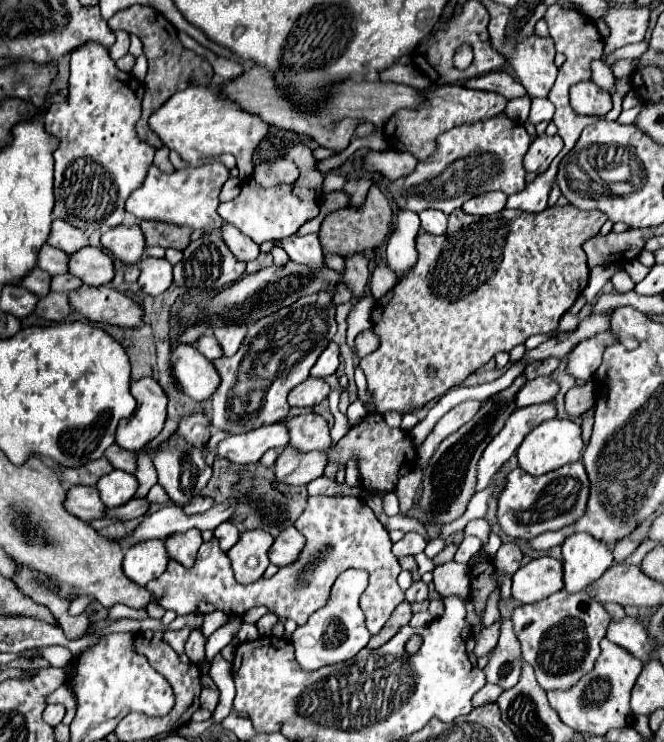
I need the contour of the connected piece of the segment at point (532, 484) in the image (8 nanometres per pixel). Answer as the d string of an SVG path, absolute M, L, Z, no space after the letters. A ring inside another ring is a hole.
M575 462L573 466L563 466L561 470L543 476L531 476L521 468L517 468L509 472L507 486L499 496L497 520L501 524L501 530L507 532L509 536L529 540L543 532L549 530L555 532L577 522L585 514L587 500L589 500L589 478L581 462Z

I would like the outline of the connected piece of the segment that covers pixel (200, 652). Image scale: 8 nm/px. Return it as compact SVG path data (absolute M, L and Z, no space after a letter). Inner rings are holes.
M191 630L191 636L185 644L185 654L189 656L189 660L193 660L193 662L203 660L205 658L205 644L207 644L207 638L203 636L203 632Z

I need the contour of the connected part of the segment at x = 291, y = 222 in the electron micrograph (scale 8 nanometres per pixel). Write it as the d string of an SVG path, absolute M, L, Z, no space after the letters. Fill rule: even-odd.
M247 178L241 182L241 194L231 200L223 202L219 206L219 214L227 224L233 224L239 228L245 236L249 236L255 244L263 244L267 240L281 240L299 230L301 224L307 220L315 218L319 214L319 204L315 200L299 200L291 194L291 186L279 186L279 188L269 188L261 190L253 178Z

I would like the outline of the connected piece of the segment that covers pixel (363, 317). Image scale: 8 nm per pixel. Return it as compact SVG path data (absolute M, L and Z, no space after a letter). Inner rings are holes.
M367 292L365 298L359 300L359 302L353 306L353 310L351 310L349 318L347 318L347 324L349 324L349 328L347 328L347 344L349 344L351 348L355 348L355 338L357 334L373 326L373 324L371 324L371 318L369 318L373 302L375 302L373 296Z

